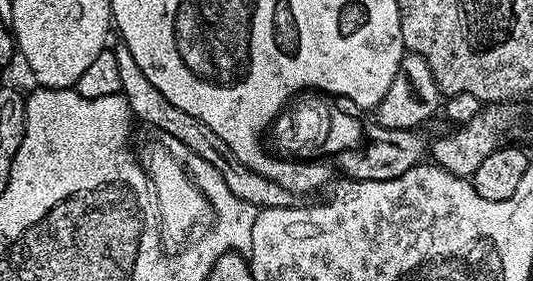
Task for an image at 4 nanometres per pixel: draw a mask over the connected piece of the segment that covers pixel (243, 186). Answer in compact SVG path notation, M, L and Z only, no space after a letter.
M124 44L118 45L114 49L113 55L115 60L119 60L121 93L128 100L133 117L138 123L146 122L147 125L162 130L166 134L166 136L164 135L166 139L174 138L179 145L186 146L184 149L188 153L207 160L207 164L211 164L211 168L215 168L215 172L219 172L219 176L223 176L227 188L231 188L231 192L235 192L235 196L239 196L239 200L258 208L298 205L298 195L275 184L275 180L267 180L267 176L259 176L259 172L251 172L251 168L247 168L243 164L243 160L239 160L239 156L235 156L235 152L231 152L231 148L227 148L227 144L223 144L223 140L219 140L219 136L215 136L215 132L211 132L211 128L207 128L207 124L195 120L195 116L190 116L188 112L182 112L181 109L175 108L175 104L171 104L171 100L167 100L167 96L163 96L163 92L159 92L159 88L155 88L155 84L151 84L151 80L147 80L147 76L143 76L139 64L135 64L135 56L131 56L131 52Z

